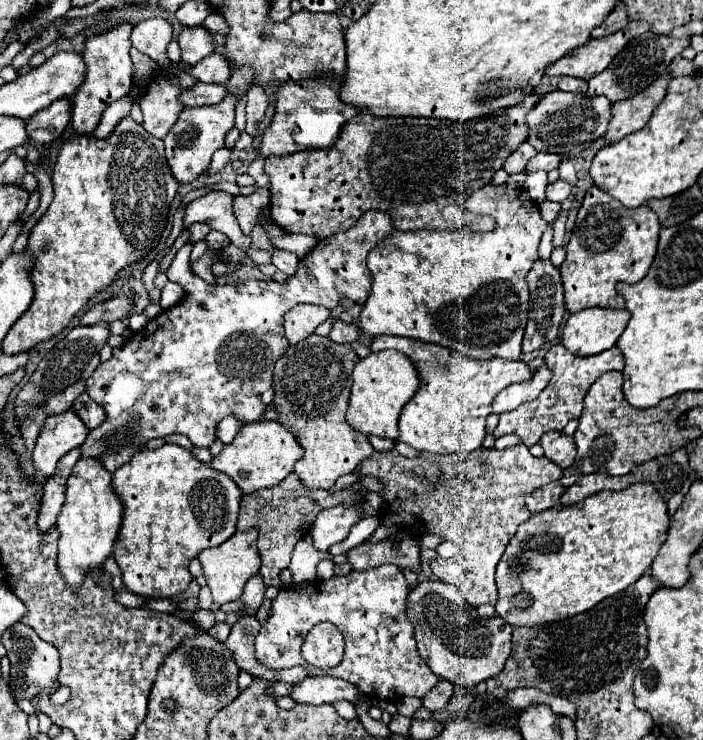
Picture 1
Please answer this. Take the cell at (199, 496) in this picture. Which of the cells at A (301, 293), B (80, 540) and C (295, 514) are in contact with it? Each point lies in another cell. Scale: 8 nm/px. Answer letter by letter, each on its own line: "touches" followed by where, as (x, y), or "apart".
A: touches (128, 461)
B: touches (122, 512)
C: touches (238, 512)

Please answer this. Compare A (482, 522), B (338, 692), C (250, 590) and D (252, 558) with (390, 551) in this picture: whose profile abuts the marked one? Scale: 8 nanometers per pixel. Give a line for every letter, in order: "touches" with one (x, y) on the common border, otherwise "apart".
A: touches (412, 534)
B: apart
C: apart
D: apart

